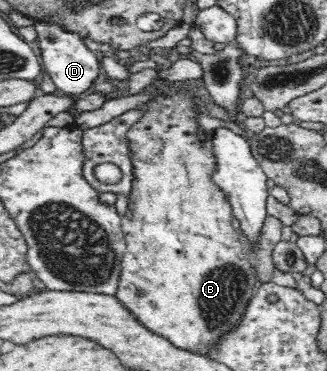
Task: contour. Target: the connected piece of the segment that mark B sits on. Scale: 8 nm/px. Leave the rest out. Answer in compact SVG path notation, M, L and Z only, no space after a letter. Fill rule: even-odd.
M152 82L140 94L147 94L150 98L148 98L148 102L142 102L140 107L133 109L142 112L142 117L126 132L130 161L132 161L133 180L130 195L126 198L130 213L121 217L121 229L125 236L126 251L122 256L120 282L115 295L133 316L138 318L144 327L148 328L148 331L167 338L178 348L205 354L205 351L210 348L210 344L214 344L224 332L241 322L246 304L256 294L256 284L258 284L259 279L256 278L256 273L248 262L245 246L238 239L239 233L232 227L232 219L235 216L228 195L214 183L217 164L215 164L216 159L211 143L211 130L202 129L198 123L198 114L201 111L199 109L202 109L199 106L200 99L184 90L184 84L170 84L169 82L158 84Z

